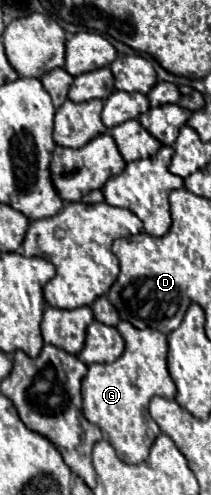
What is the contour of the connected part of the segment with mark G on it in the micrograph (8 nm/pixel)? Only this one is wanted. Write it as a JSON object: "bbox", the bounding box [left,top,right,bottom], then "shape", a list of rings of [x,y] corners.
{"bbox":[82,322,176,464],"shape":[[[120,322],[116,328],[126,342],[126,350],[112,364],[88,366],[88,374],[82,380],[84,416],[92,424],[96,424],[104,434],[108,434],[108,442],[114,446],[120,460],[124,460],[126,464],[140,464],[148,458],[150,446],[160,436],[160,428],[150,418],[148,402],[154,396],[176,396],[176,386],[166,366],[168,338],[166,334],[152,328],[132,328],[132,324],[128,322]]]}

